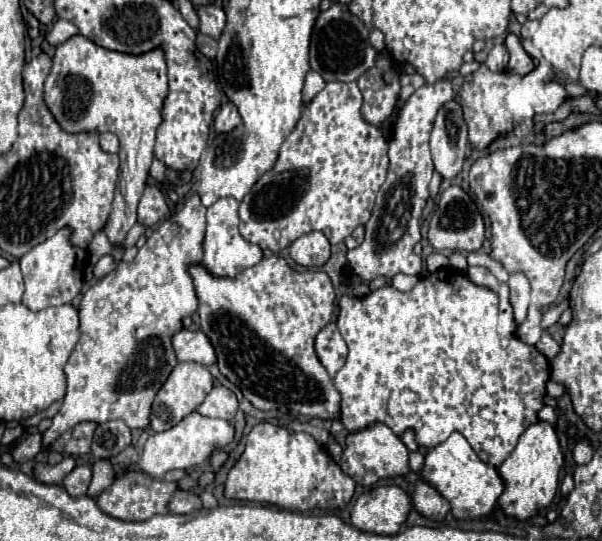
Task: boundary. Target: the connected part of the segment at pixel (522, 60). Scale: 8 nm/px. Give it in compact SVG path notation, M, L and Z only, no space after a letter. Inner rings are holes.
M510 33L510 35L506 37L506 49L508 49L508 53L510 53L508 67L510 67L512 71L516 71L518 75L528 75L528 73L534 69L532 57L522 49L520 39L518 39L514 33Z

